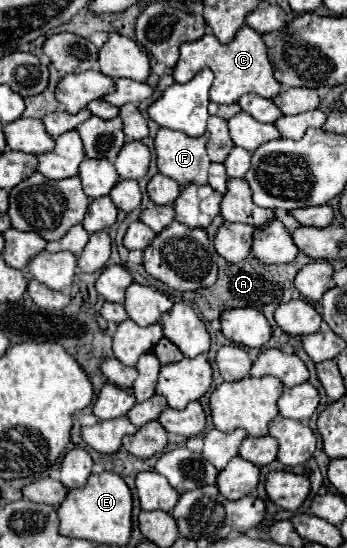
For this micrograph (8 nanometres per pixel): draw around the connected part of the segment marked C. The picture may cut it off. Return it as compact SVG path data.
M242 26L240 34L230 44L220 44L212 32L208 32L198 42L186 42L180 46L180 60L174 66L174 80L188 82L196 76L198 70L210 68L214 72L214 84L210 88L210 100L216 104L234 104L240 96L256 92L264 98L274 98L282 86L274 78L274 68L268 60L268 48L262 36L250 26Z

